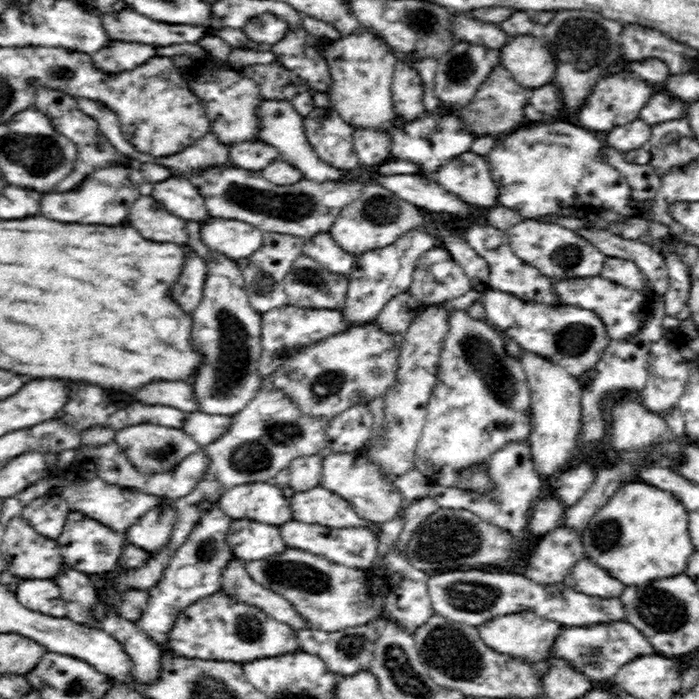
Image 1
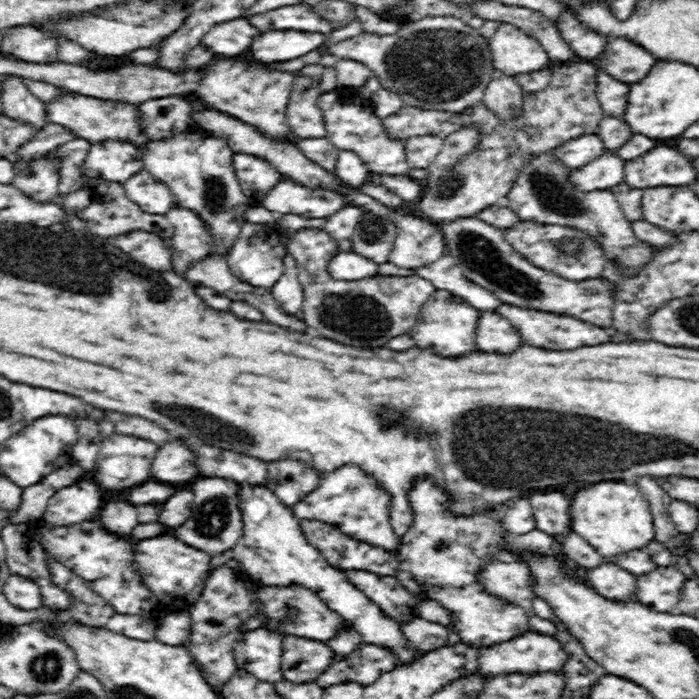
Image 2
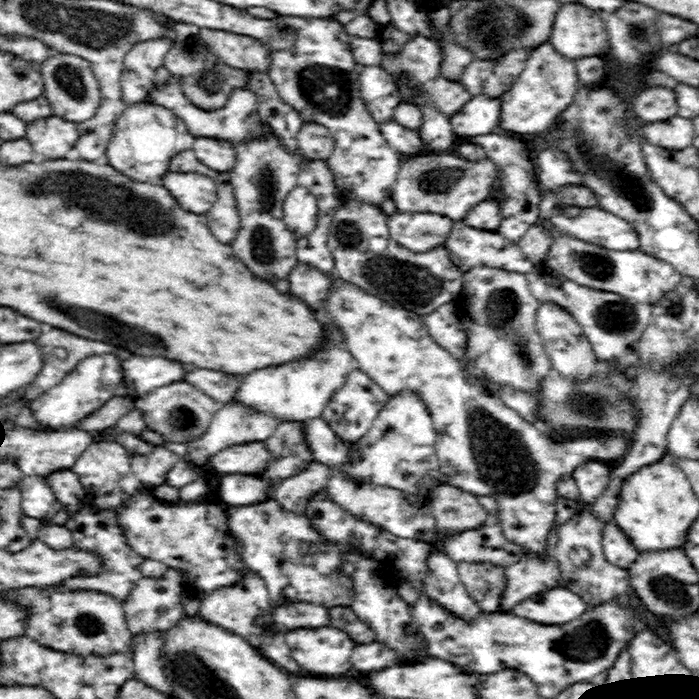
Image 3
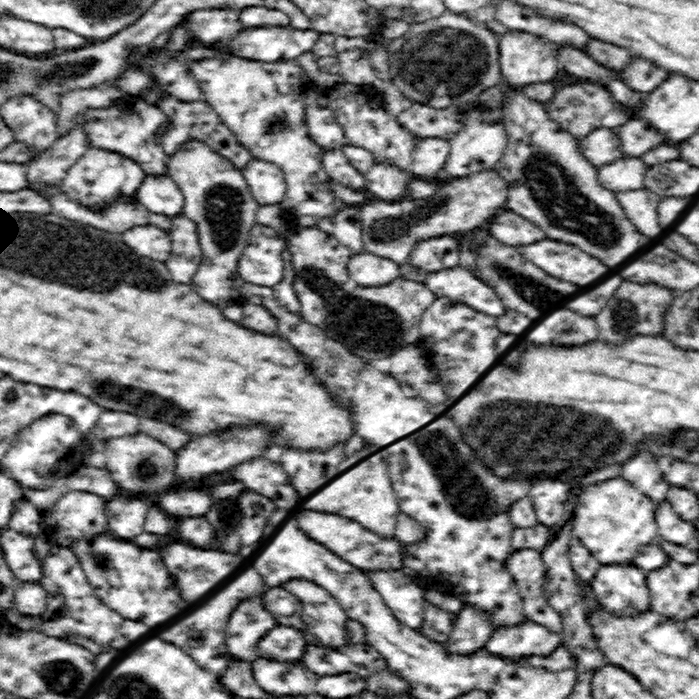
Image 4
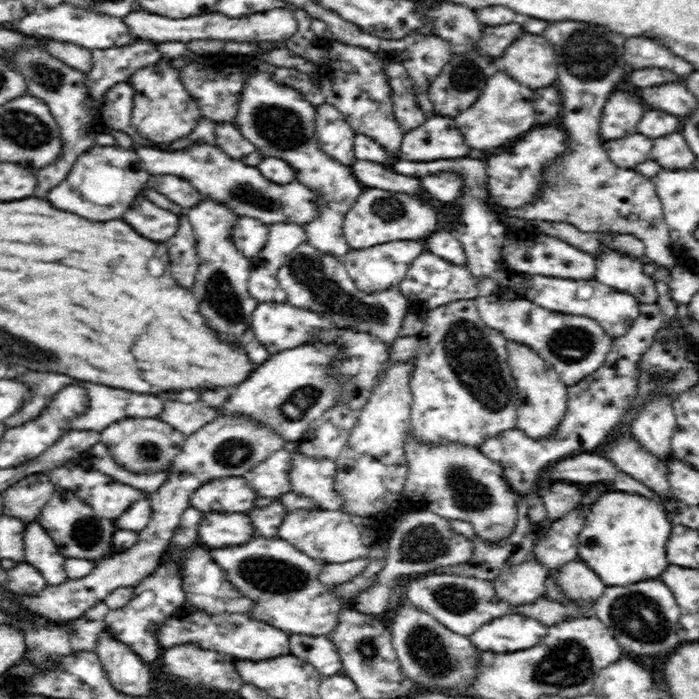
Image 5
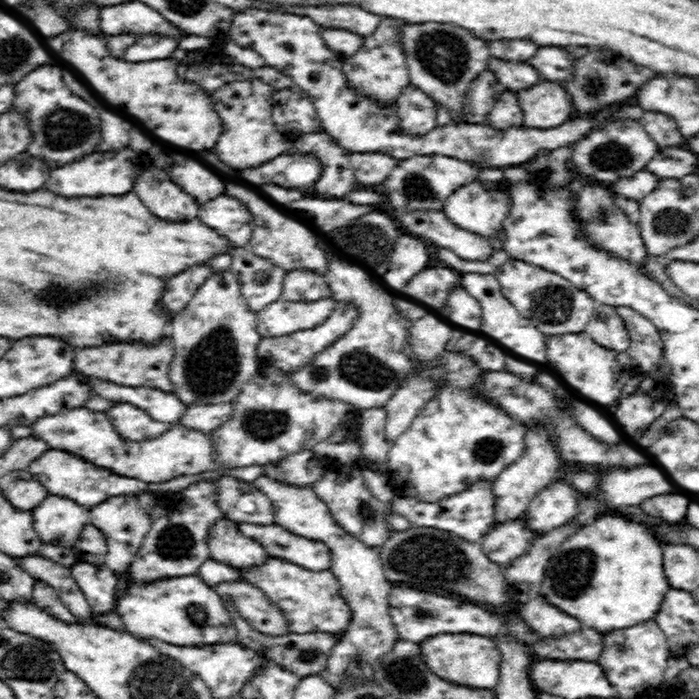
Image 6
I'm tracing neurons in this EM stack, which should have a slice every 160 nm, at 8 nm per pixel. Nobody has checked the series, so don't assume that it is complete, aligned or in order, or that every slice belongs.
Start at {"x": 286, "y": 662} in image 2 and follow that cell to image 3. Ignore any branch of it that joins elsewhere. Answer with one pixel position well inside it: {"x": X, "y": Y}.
{"x": 295, "y": 615}

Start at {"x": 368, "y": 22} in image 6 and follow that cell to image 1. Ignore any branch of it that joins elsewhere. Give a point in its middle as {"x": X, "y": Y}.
{"x": 332, "y": 8}

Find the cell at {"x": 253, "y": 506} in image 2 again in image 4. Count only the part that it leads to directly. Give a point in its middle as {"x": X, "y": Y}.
{"x": 522, "y": 691}

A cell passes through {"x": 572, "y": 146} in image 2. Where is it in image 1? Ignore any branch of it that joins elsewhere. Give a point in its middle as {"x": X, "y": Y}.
{"x": 616, "y": 100}

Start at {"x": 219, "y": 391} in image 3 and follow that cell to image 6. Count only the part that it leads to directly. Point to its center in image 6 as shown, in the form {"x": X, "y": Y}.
{"x": 206, "y": 419}

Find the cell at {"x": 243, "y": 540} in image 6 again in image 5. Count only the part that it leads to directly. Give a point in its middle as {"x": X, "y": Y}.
{"x": 222, "y": 530}

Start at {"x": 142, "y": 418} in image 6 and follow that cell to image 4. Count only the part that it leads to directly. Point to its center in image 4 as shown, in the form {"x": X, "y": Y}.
{"x": 139, "y": 462}

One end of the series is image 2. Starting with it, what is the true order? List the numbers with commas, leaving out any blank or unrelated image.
2, 4, 3, 5, 1, 6

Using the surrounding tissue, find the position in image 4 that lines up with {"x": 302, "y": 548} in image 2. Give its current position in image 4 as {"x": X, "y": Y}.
{"x": 293, "y": 538}

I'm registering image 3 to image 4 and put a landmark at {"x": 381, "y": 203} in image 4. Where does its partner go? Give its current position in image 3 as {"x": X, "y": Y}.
{"x": 422, "y": 165}

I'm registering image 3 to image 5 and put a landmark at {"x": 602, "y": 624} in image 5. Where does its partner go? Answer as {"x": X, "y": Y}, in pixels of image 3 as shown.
{"x": 634, "y": 599}

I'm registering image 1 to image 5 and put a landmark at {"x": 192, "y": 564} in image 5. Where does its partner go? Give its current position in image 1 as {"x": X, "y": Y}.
{"x": 207, "y": 574}

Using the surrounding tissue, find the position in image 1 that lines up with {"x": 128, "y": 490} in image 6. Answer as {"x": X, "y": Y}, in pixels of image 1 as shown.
{"x": 158, "y": 503}

